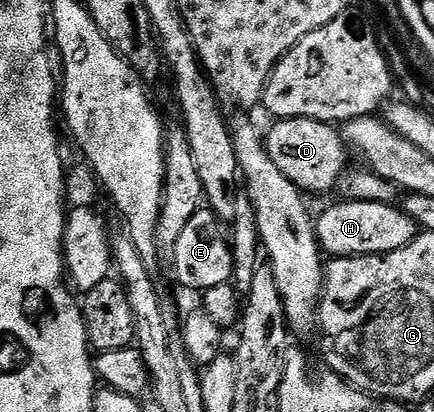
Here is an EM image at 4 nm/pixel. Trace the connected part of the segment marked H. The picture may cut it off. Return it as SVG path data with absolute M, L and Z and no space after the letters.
M339 201L315 221L316 238L329 257L389 254L415 240L418 227L399 205L391 202Z

